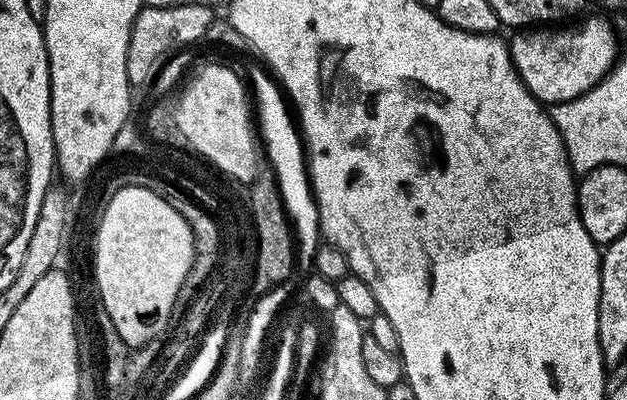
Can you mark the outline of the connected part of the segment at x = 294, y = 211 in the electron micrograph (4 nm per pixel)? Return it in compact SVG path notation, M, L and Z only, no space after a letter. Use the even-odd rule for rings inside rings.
M256 72L252 76L252 90L256 101L256 120L260 125L260 136L264 141L264 152L270 155L272 171L278 177L278 188L296 237L296 264L299 269L314 268L314 260L320 241L323 239L322 219L318 213L318 202L314 198L312 181L308 175L308 160L304 155L304 140L296 127L295 117L288 107L279 83L267 72ZM253 84L254 88L253 88ZM286 104L287 108L286 109ZM266 139L266 144L265 140Z

